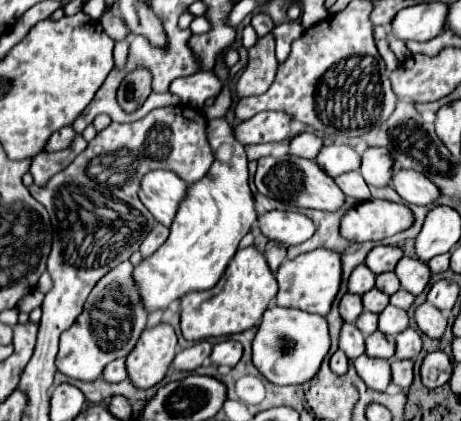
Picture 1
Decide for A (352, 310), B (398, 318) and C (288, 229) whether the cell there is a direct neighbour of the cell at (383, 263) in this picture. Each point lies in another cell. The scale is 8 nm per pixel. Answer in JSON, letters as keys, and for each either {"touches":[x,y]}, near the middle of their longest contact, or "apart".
{"A":"apart","B":"apart","C":"apart"}

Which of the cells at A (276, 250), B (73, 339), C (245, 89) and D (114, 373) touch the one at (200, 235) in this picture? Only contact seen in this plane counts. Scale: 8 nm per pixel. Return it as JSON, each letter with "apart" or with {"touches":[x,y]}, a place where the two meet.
{"A":"apart","B":{"touches":[137,291]},"C":"apart","D":"apart"}

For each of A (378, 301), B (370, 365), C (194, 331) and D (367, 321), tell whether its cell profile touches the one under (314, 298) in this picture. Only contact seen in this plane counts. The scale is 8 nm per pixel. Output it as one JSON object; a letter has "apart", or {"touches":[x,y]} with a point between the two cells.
{"A":"apart","B":"apart","C":{"touches":[277,285]},"D":"apart"}

